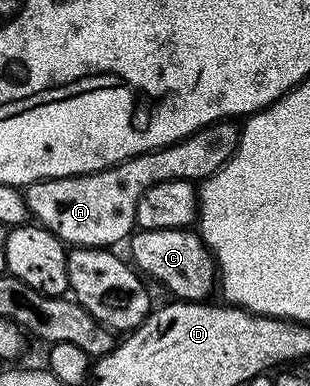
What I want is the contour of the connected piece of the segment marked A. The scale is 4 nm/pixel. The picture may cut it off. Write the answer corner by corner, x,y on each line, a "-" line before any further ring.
214,123
198,129
189,137
176,141
173,145
165,145
161,149
153,149
149,153
141,153
137,157
125,157
122,165
113,165
110,169
98,168
95,173
87,173
79,177
53,177
50,181
34,181
24,190
23,196
32,220
43,229
49,229
66,246
85,246
87,248
104,249
117,247
134,232
137,225
137,204
143,191
152,185
164,181
200,182
208,179
229,162
229,158
237,150
239,140
238,126
233,123

